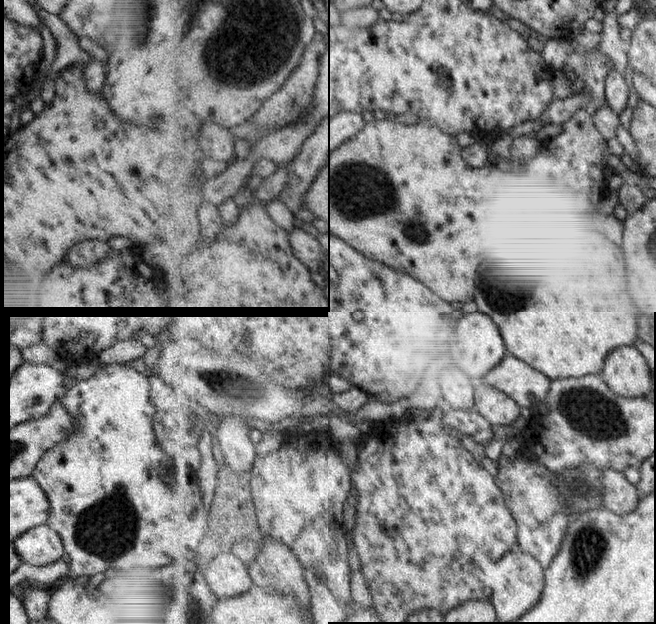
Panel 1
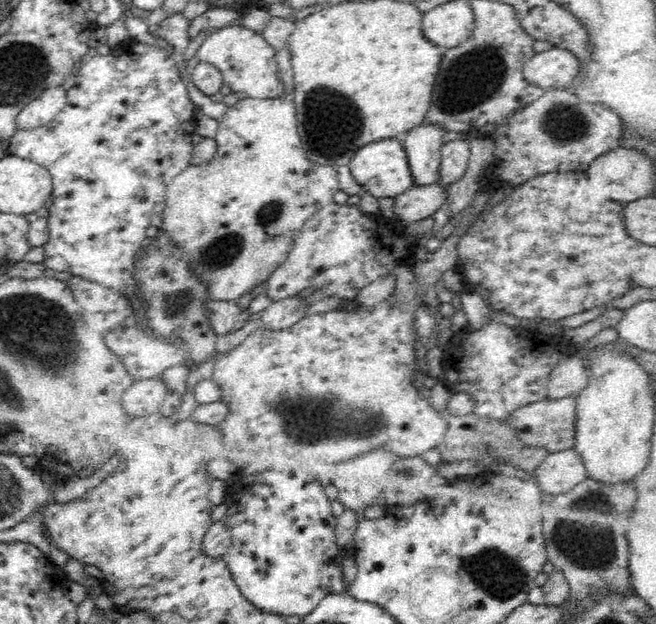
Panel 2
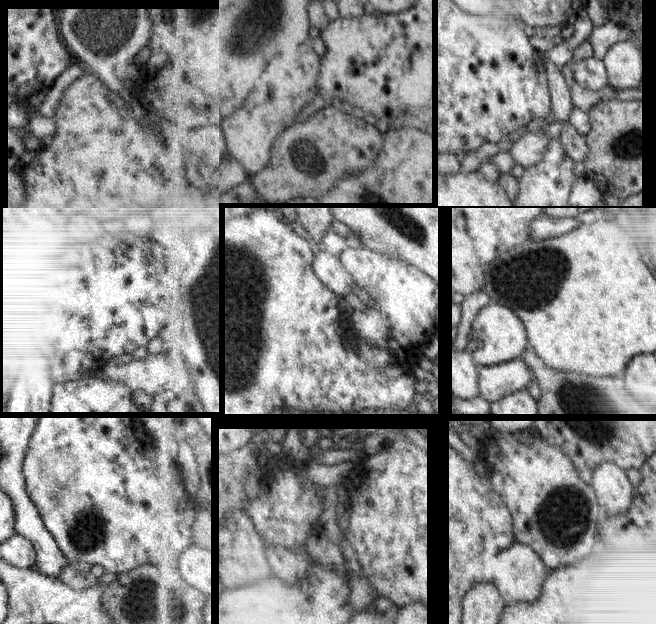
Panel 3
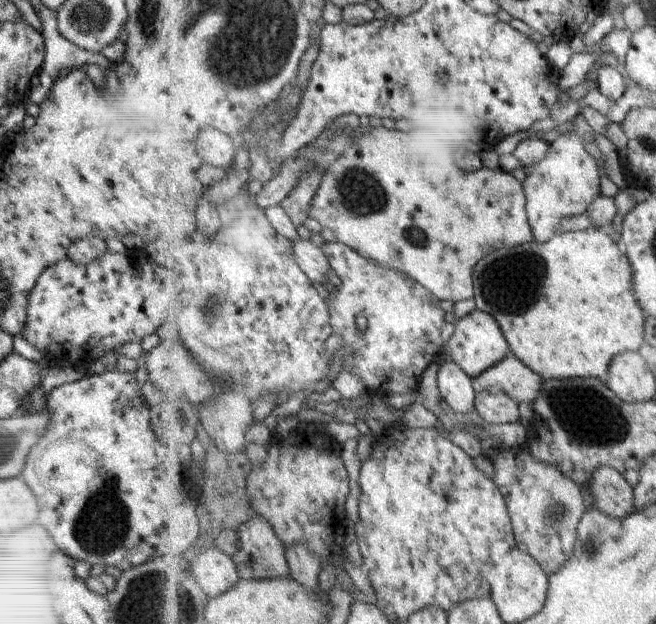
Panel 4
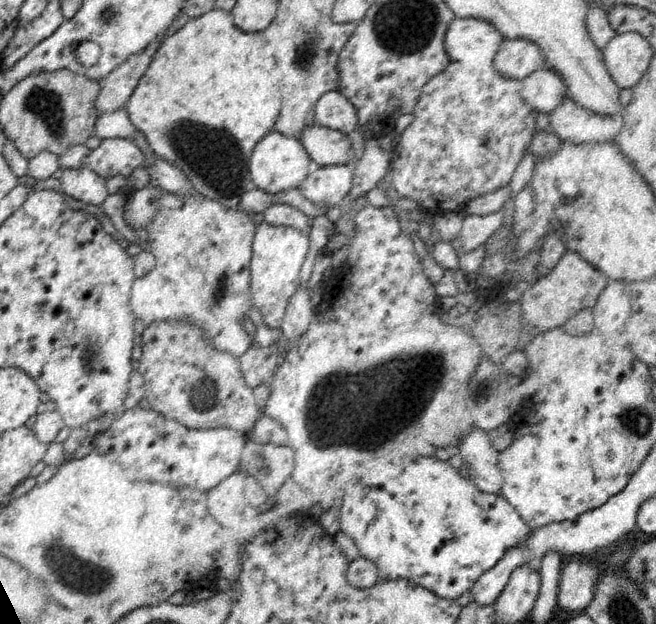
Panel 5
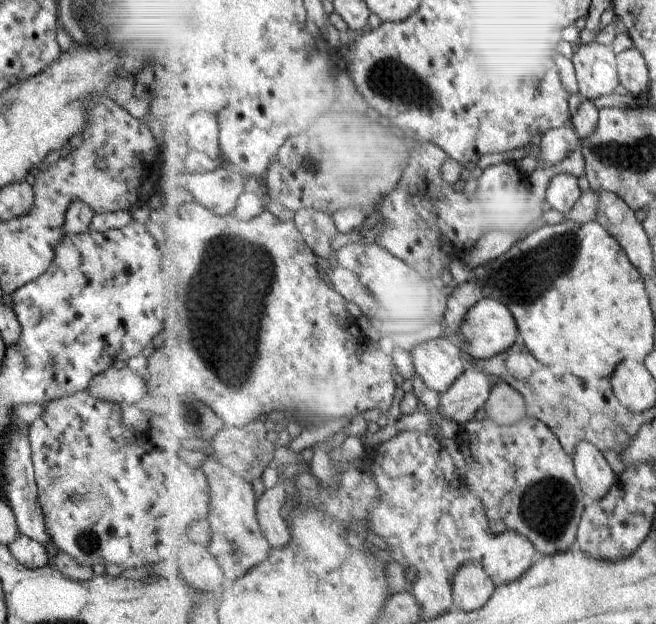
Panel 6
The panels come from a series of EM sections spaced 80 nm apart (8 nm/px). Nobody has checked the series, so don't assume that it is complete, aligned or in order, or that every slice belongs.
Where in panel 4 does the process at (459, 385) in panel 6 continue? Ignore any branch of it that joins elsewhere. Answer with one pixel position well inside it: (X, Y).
(513, 378)

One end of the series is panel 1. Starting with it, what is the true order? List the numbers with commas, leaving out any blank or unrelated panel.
1, 4, 2, 3, 5, 6

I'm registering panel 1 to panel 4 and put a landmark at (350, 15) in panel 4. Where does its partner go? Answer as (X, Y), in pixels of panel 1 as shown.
(351, 15)

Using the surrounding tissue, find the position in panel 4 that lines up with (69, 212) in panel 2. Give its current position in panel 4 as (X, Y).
(382, 40)

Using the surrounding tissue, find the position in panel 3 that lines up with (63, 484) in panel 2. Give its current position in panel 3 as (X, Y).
(121, 88)

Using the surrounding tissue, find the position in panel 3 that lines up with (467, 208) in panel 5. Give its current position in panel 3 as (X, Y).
(348, 496)

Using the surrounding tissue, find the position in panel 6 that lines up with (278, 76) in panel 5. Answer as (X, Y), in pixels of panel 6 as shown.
(561, 373)

